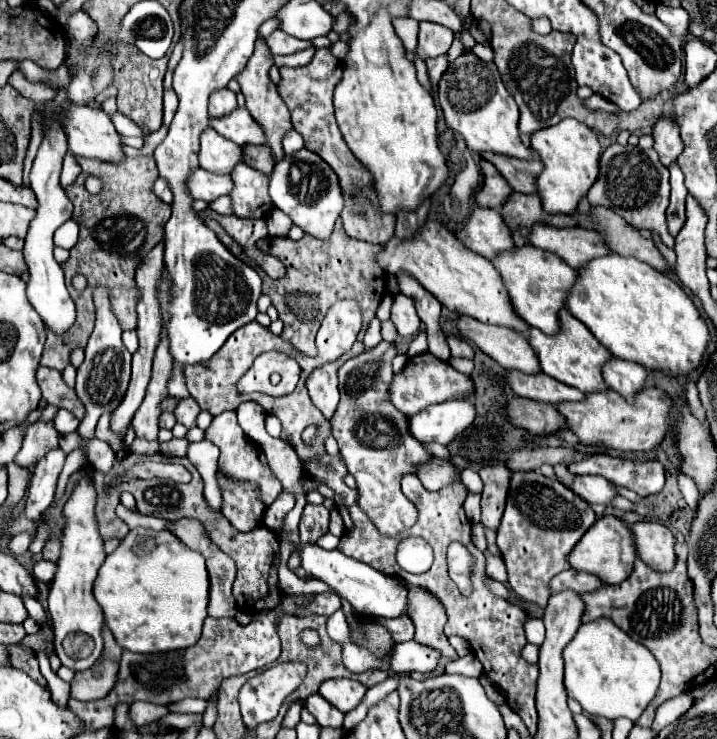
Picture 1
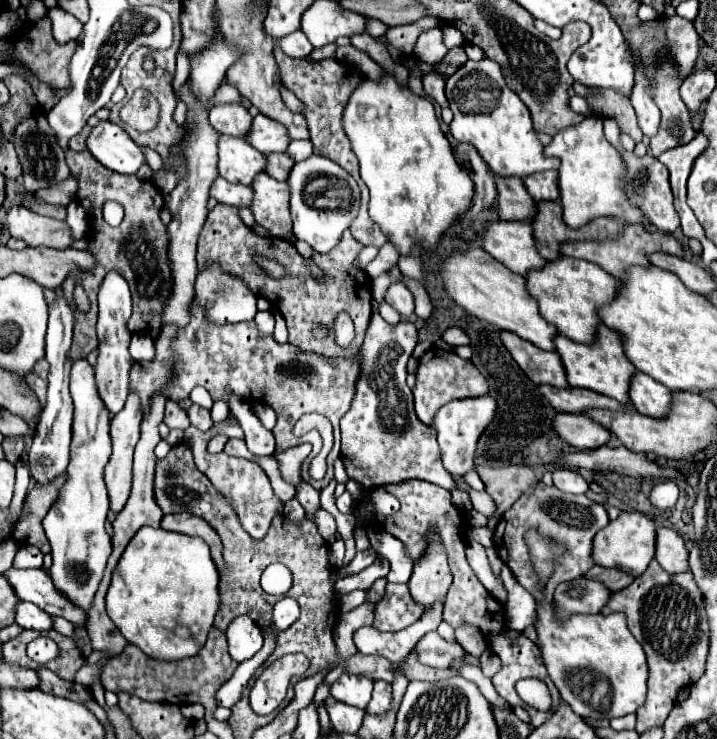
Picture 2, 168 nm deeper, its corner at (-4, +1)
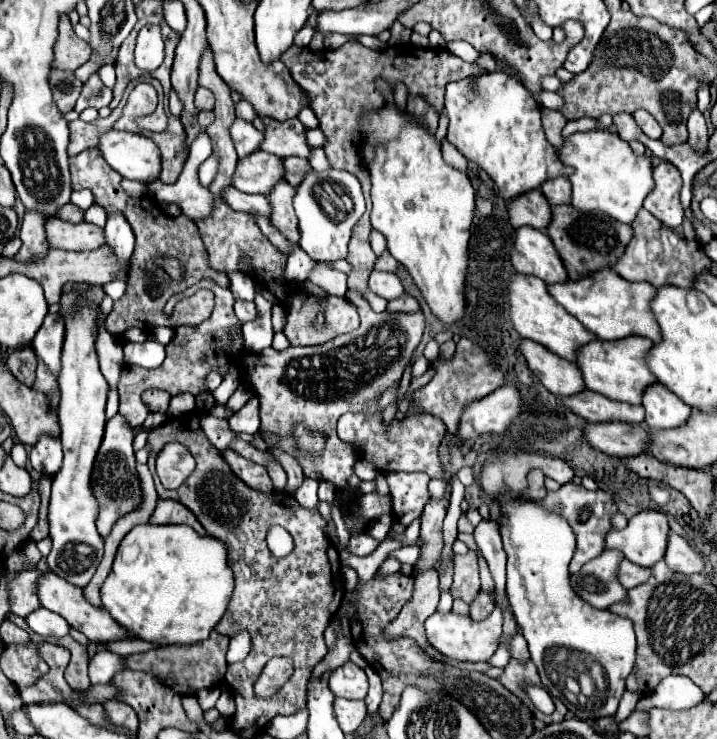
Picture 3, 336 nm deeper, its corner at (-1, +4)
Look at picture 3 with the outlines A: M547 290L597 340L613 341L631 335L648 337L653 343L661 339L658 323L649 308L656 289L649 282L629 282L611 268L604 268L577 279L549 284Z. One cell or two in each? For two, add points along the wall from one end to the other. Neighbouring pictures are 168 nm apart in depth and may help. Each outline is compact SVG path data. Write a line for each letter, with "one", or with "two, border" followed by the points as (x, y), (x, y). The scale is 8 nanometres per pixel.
A: one

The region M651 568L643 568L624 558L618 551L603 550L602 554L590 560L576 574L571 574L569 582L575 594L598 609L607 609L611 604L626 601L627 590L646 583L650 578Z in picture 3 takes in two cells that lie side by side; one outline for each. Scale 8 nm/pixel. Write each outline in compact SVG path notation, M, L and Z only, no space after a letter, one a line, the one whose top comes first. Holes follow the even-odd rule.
M603 550L578 573L571 574L569 582L575 594L598 609L607 609L611 604L626 601L627 591L617 578L622 559L621 552Z
M627 558L622 559L617 570L617 578L619 584L627 590L631 590L635 586L646 583L650 578L651 568L643 568L630 562Z

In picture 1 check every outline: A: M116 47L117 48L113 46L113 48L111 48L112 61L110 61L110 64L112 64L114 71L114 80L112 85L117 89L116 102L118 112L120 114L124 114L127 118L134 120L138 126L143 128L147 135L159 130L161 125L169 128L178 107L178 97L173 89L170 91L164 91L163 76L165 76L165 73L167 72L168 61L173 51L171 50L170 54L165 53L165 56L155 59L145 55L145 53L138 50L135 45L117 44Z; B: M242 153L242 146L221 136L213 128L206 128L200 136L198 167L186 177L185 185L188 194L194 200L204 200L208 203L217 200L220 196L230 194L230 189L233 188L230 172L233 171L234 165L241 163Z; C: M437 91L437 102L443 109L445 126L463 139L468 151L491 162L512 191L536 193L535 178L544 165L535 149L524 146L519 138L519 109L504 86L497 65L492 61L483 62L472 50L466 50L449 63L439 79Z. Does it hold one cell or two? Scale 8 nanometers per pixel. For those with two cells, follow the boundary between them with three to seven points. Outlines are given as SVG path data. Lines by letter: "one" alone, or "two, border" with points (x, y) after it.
A: two, border (164, 91), (163, 108), (162, 124)
B: two, border (198, 167), (214, 172), (229, 175)
C: two, border (477, 154), (489, 150), (521, 159), (538, 158)

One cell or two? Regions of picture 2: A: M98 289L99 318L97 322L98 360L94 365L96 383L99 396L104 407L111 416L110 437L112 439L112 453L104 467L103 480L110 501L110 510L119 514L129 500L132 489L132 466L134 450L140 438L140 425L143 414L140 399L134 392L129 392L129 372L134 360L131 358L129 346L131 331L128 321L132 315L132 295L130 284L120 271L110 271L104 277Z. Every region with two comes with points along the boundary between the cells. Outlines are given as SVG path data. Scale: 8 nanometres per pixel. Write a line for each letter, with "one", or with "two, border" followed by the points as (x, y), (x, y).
A: two, border (130, 392), (123, 406), (111, 417)

